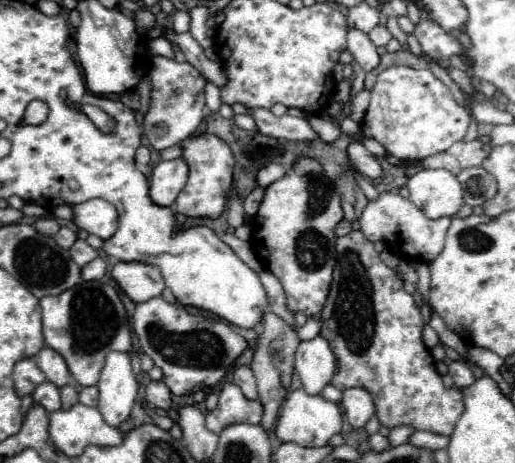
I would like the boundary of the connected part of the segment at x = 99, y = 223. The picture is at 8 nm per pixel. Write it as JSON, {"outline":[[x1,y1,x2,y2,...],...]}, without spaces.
{"outline":[[89,199,73,207,73,223,101,239,109,239,117,231,117,209,105,199]]}

